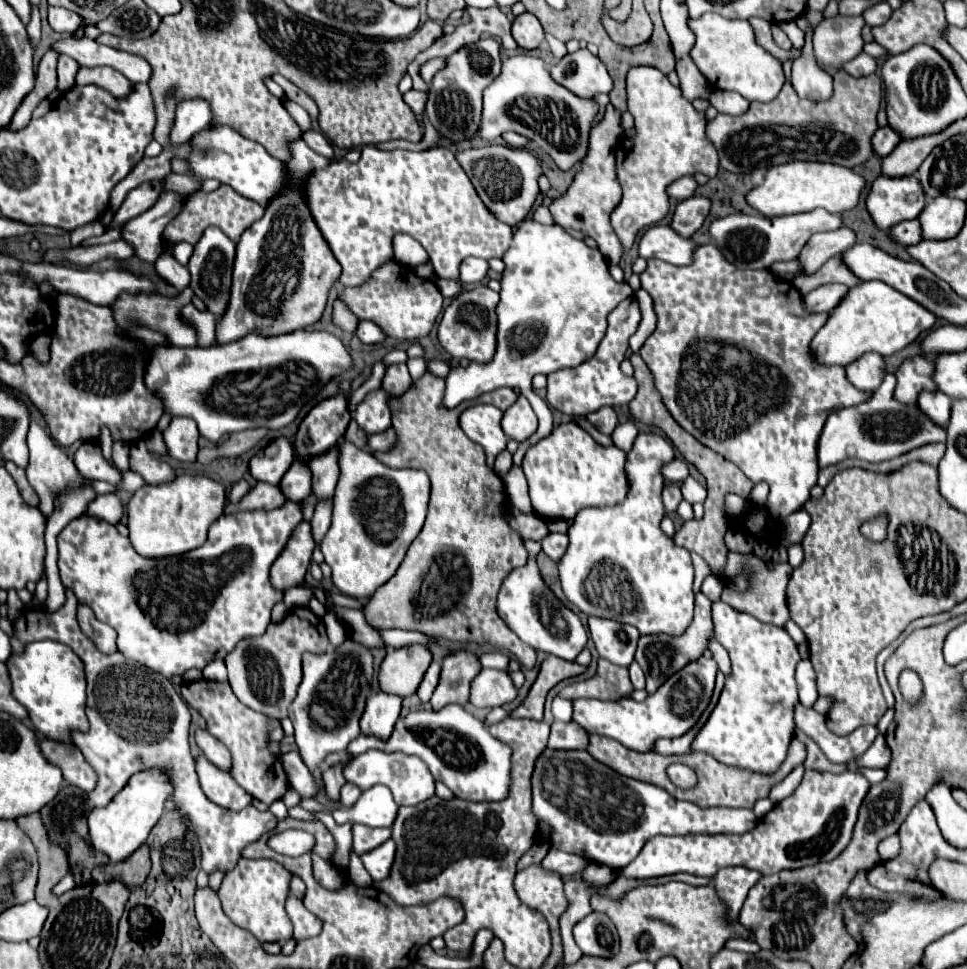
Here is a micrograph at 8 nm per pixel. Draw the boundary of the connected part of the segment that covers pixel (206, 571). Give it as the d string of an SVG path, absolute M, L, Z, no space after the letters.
M287 502L281 508L275 510L253 510L253 512L239 512L233 516L221 516L217 518L209 527L207 542L201 548L195 548L191 552L179 554L179 556L169 556L169 558L141 558L129 538L121 536L113 524L103 522L99 518L77 518L71 524L67 524L67 528L63 528L63 532L59 534L59 574L61 574L61 582L71 588L77 596L79 602L85 602L87 606L91 606L91 610L95 612L97 620L109 624L111 628L115 628L117 632L117 650L121 654L125 654L125 658L135 660L143 666L147 666L149 670L157 670L159 674L163 674L165 678L171 678L173 674L185 674L191 668L203 670L209 662L213 660L223 660L235 646L237 642L241 642L241 638L253 638L253 636L261 636L265 634L267 626L269 626L269 618L271 618L271 608L281 600L281 592L277 592L271 582L269 582L269 568L273 564L273 560L277 560L277 556L281 554L281 550L285 548L291 532L303 522L303 502Z

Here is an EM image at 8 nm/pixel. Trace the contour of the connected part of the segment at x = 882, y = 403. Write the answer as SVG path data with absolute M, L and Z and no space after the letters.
M887 374L885 382L867 402L853 408L841 408L829 414L817 442L819 468L837 464L845 458L859 458L865 462L885 462L907 454L923 444L945 442L945 430L937 428L917 406L905 406L893 398L895 376Z

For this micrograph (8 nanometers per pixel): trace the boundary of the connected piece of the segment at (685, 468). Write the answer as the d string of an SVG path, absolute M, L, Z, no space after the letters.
M675 458L667 466L663 466L661 472L667 482L683 482L689 476L689 464L683 458Z

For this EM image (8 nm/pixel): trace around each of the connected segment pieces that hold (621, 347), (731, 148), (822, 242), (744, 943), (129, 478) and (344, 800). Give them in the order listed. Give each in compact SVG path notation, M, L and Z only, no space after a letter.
M631 296L623 300L611 314L609 314L609 328L605 338L601 340L597 352L593 358L585 360L583 364L575 368L557 370L547 376L547 400L549 406L557 408L563 414L569 416L587 416L603 406L623 406L629 404L637 392L637 382L629 376L625 376L619 368L619 364L625 358L625 352L629 348L629 336L637 330L637 324L641 320L641 312L637 306L637 300Z
M839 70L833 74L833 88L835 92L829 100L809 102L799 98L791 84L785 84L773 102L751 102L749 110L739 116L717 114L711 122L707 122L707 138L717 148L719 166L727 172L751 174L759 168L771 168L793 160L831 162L847 168L863 164L867 158L873 156L871 136L877 130L877 112L881 106L881 78L877 74L853 78L851 74Z
M849 228L813 234L813 238L809 238L809 242L803 246L801 254L797 256L797 260L801 264L801 272L797 272L797 274L777 274L777 276L793 282L797 276L815 274L819 270L819 266L825 264L831 256L849 250L853 244L855 244L855 234Z
M729 938L725 942L725 948L739 950L739 952L759 952L761 950L753 940L745 940L745 938Z
M127 470L123 472L123 484L119 486L121 490L127 490L127 492L135 492L137 488L145 486L145 482L139 478L139 474L133 474L133 470Z
M347 782L347 784L341 788L341 804L343 804L343 806L353 806L353 804L357 802L359 794L361 794L361 790L359 790L357 786L353 786L353 784Z

